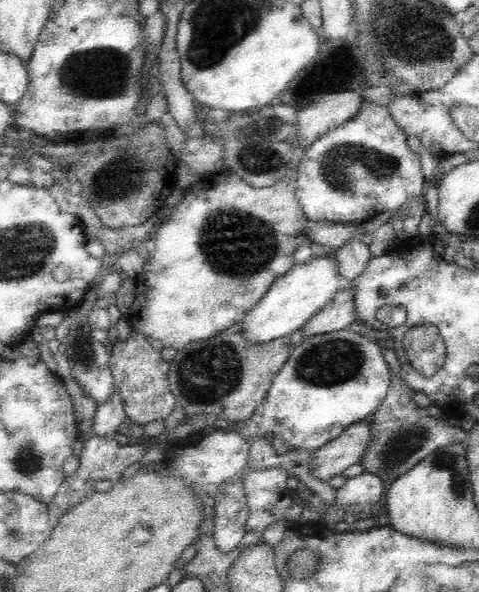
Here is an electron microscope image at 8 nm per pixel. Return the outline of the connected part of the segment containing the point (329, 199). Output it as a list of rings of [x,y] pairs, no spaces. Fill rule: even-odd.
[[[368,103],[366,106],[359,108],[359,111],[355,113],[351,119],[343,122],[343,125],[337,125],[333,129],[329,129],[327,133],[319,135],[319,139],[316,139],[309,147],[304,148],[304,155],[301,162],[297,166],[297,179],[296,179],[296,196],[299,198],[300,209],[303,210],[305,218],[309,222],[331,222],[331,223],[365,223],[381,211],[393,211],[401,210],[401,207],[415,195],[419,195],[423,191],[423,183],[425,183],[426,177],[422,174],[420,169],[420,155],[413,153],[410,150],[406,142],[407,134],[405,130],[400,128],[393,120],[391,112],[387,106],[378,105],[375,103]]]

